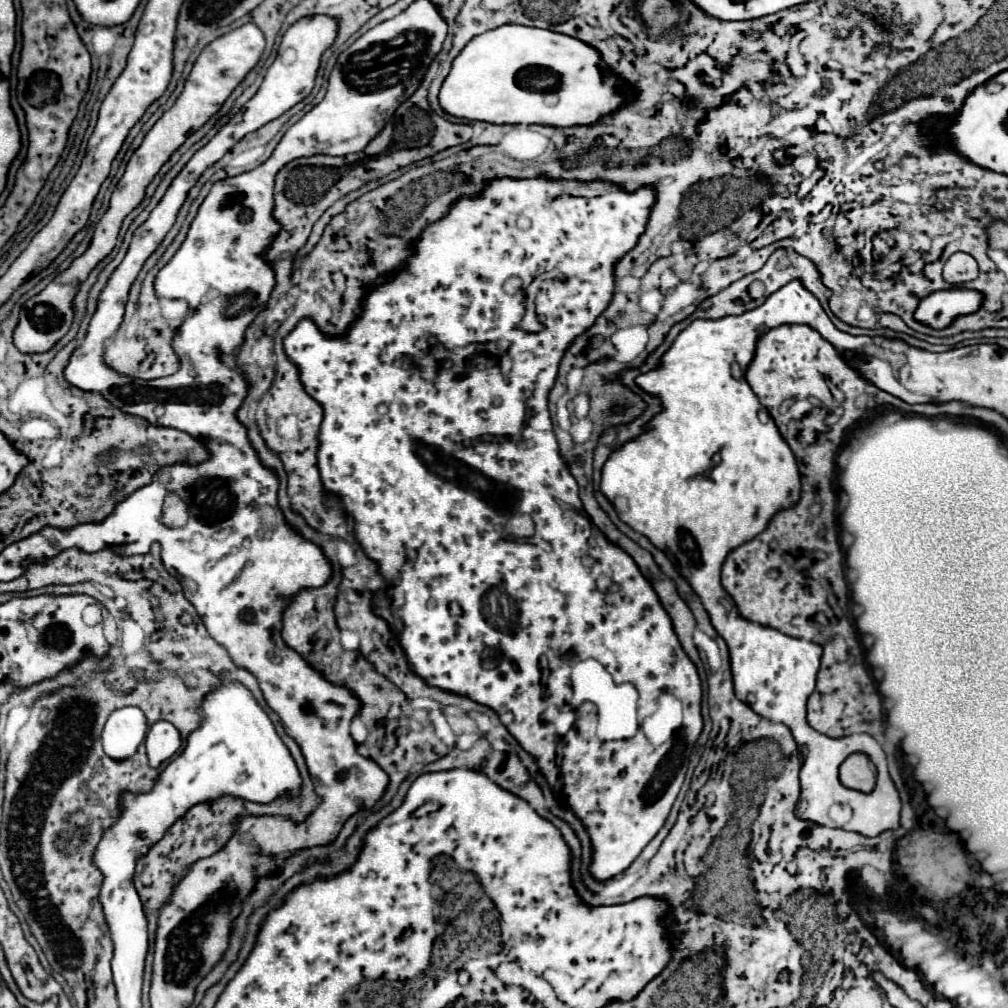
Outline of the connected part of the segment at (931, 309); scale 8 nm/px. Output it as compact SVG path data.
M949 289L949 291L935 291L925 297L917 311L915 319L933 327L943 329L951 325L951 321L959 315L975 313L983 303L983 295L971 289Z

